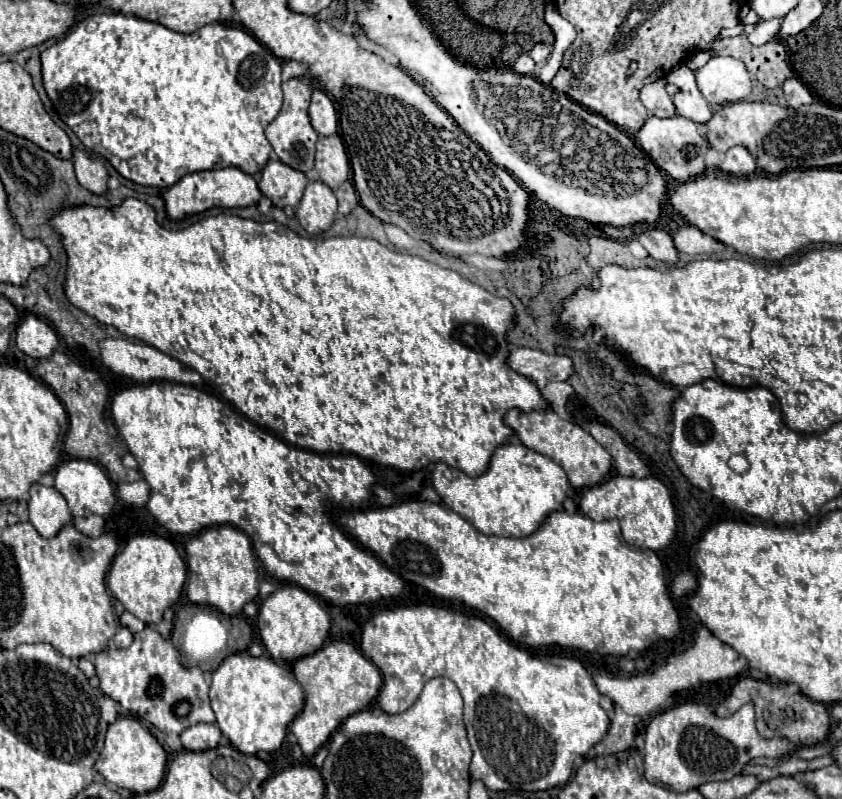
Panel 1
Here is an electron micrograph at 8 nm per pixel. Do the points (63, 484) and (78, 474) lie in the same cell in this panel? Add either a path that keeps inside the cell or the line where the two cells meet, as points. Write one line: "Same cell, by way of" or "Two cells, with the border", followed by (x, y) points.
Same cell, by way of (71, 482)

